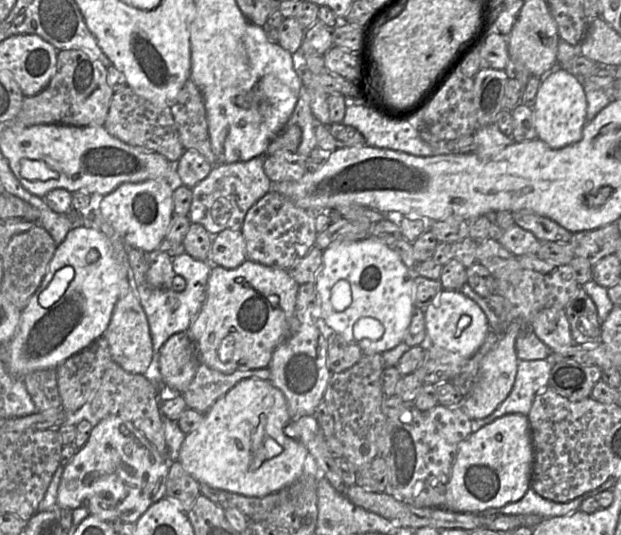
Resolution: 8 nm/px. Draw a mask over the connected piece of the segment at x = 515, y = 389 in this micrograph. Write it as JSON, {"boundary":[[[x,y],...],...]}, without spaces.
{"boundary":[[[546,359],[520,360],[511,392],[486,418],[473,420],[473,432],[510,413],[528,415],[536,396],[549,386],[553,364]]]}

